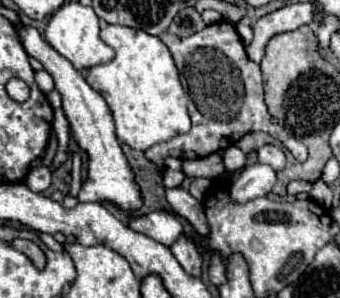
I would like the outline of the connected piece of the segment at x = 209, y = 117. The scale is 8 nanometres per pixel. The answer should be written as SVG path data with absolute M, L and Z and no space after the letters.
M228 21L212 23L212 25L206 25L202 31L198 31L198 35L188 35L182 39L178 39L176 35L164 33L160 39L168 45L178 71L186 77L190 97L204 119L196 121L196 125L192 125L192 129L186 135L176 135L170 141L150 147L146 151L146 157L150 161L162 167L162 159L166 155L172 155L178 159L206 157L210 153L236 145L238 139L242 139L246 133L252 133L252 131L264 131L280 139L298 161L308 159L306 145L298 141L298 137L294 137L294 133L287 131L284 125L272 123L272 115L268 113L268 107L264 103L260 65L256 65L248 57L242 37L238 35L232 23Z

